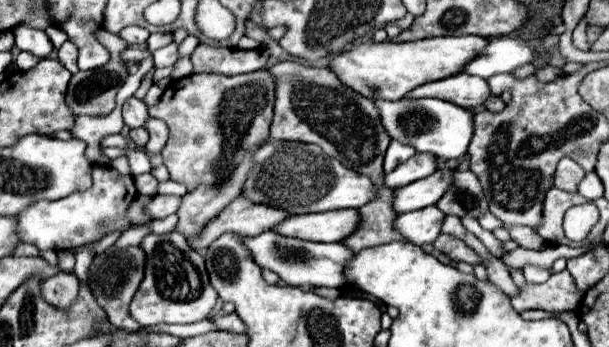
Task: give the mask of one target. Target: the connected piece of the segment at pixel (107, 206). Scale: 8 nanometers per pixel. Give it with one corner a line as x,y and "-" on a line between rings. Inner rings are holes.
94,166
94,184
86,192
74,192
62,200
38,200
18,214
18,236
22,242
30,242
40,250
70,250
74,246
84,246
104,238
110,232
124,232
130,228
126,220
126,210
136,198
136,186
130,176
120,176
114,168

